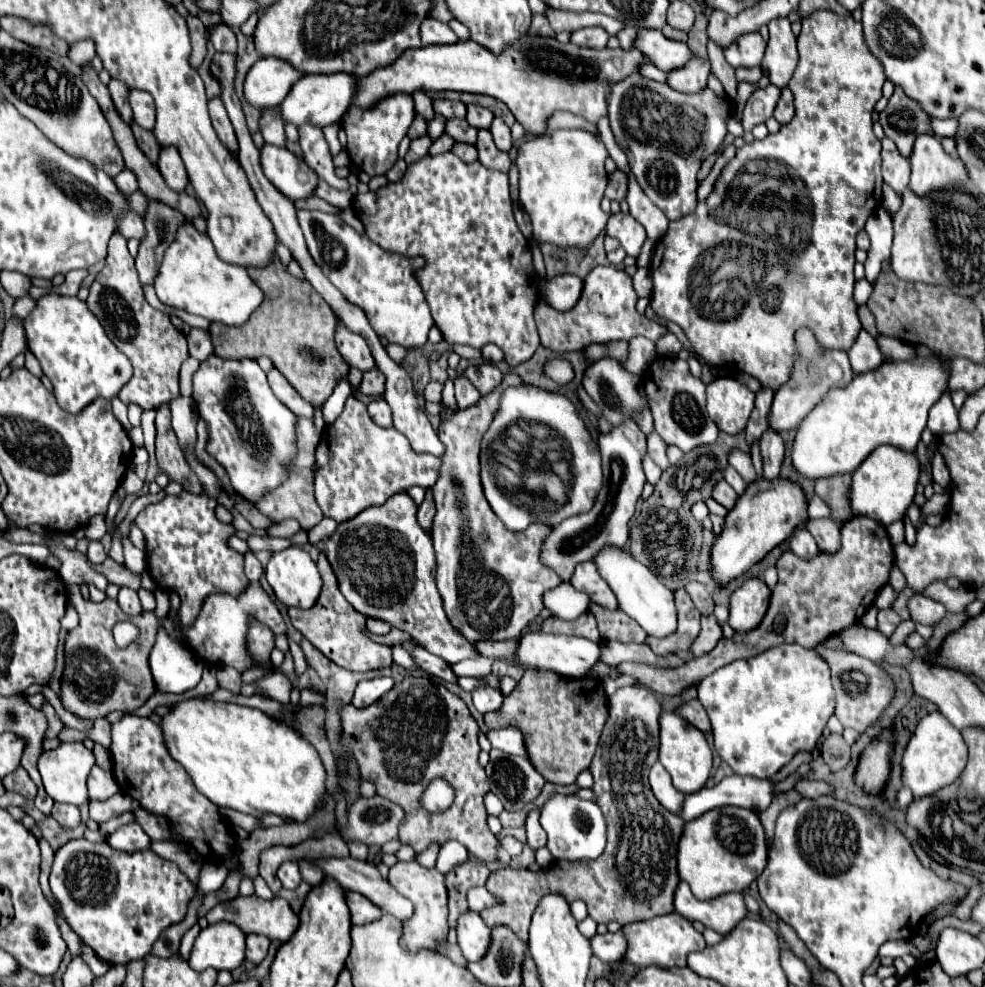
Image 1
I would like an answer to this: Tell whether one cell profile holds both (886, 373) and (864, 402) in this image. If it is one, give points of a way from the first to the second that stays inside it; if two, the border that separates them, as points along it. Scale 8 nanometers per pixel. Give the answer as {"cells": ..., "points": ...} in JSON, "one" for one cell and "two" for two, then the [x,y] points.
{"cells":"one","points":[[879,391]]}

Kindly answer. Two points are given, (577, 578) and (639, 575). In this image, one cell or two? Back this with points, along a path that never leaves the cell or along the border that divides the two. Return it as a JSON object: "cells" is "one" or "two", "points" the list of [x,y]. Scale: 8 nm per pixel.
{"cells":"two","points":[[593,561],[598,568],[598,573],[606,580],[614,595],[616,595],[619,608]]}

